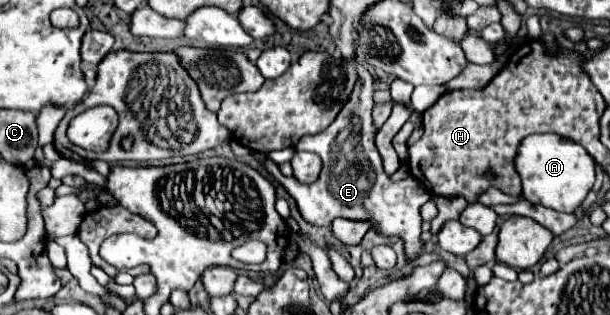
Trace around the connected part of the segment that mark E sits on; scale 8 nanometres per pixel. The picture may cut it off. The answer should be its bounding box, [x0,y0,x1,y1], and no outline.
[265,62,431,260]

